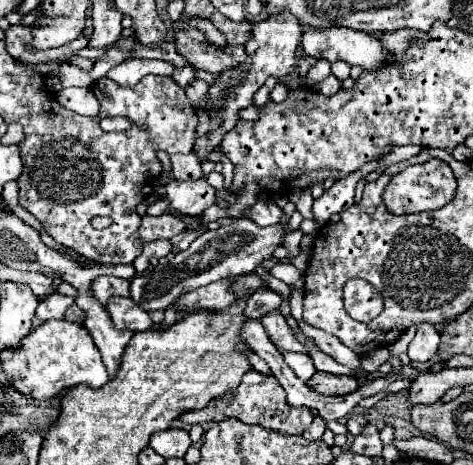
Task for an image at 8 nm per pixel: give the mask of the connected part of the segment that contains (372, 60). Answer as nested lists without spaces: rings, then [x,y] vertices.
[[[308,27],[302,37],[302,47],[310,57],[328,59],[330,63],[344,59],[362,69],[376,69],[390,59],[376,37],[348,27],[330,27],[322,31]]]

